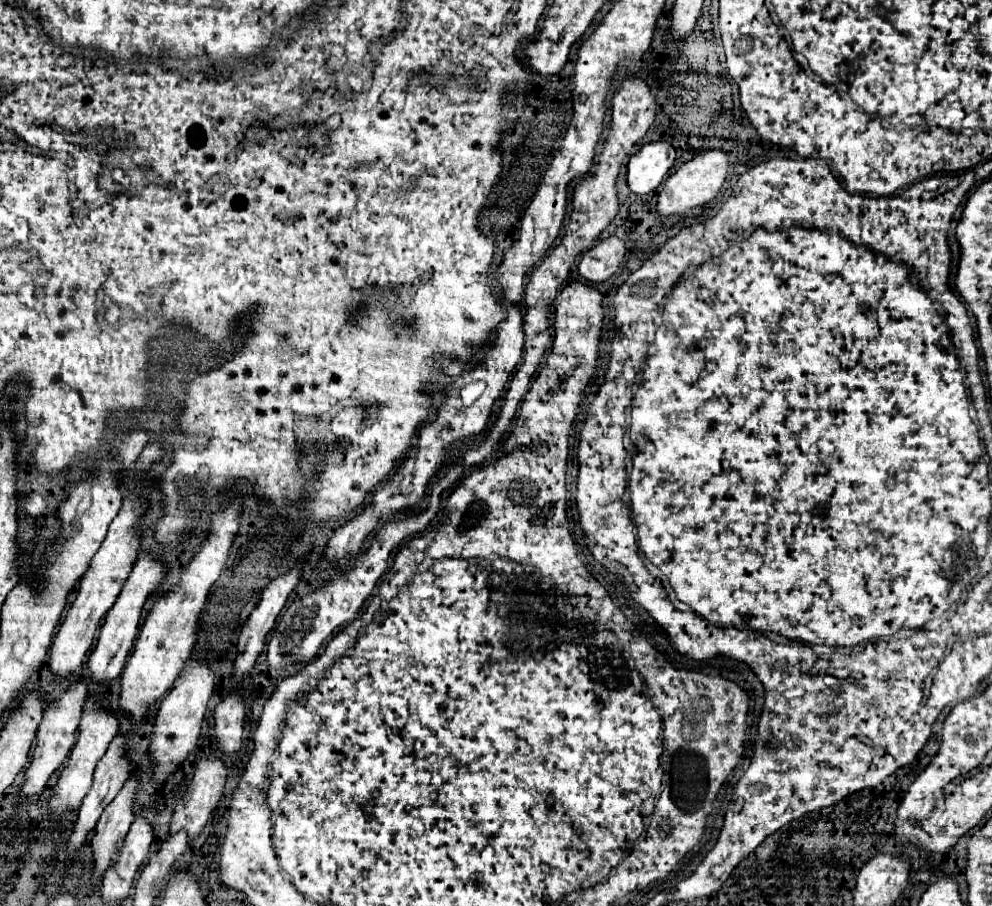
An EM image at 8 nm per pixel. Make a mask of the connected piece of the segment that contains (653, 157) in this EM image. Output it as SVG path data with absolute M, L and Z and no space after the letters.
M651 141L631 155L627 163L627 187L637 195L647 195L659 187L675 163L675 149L667 141Z

